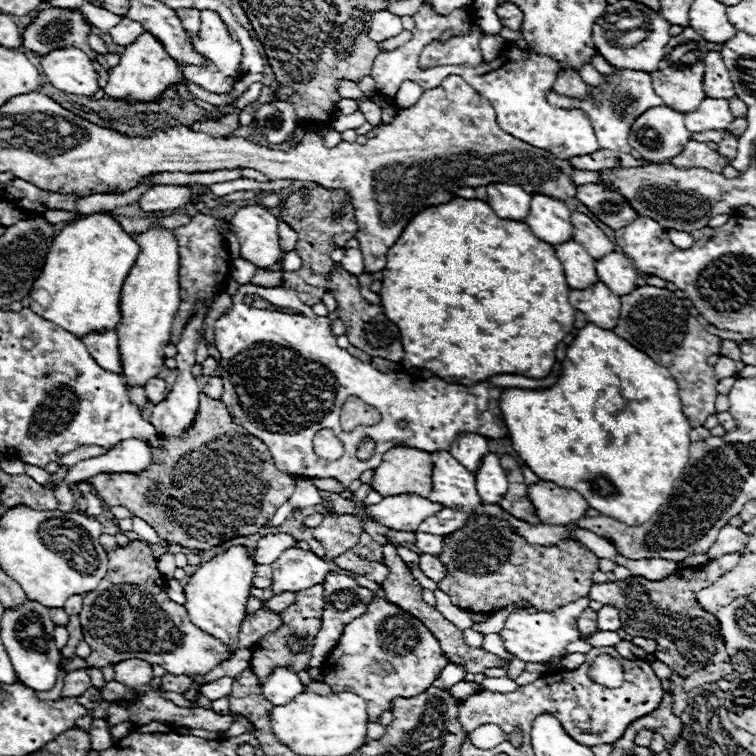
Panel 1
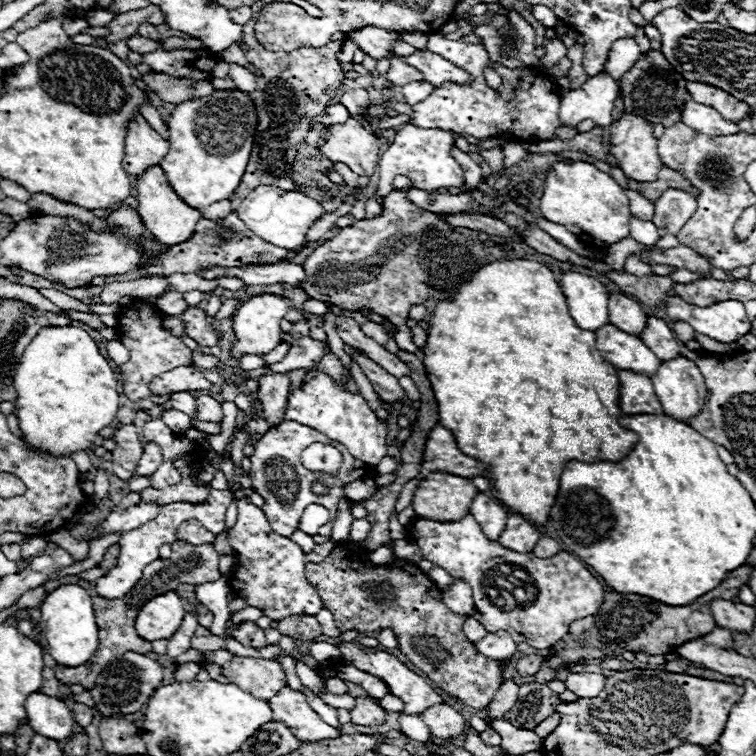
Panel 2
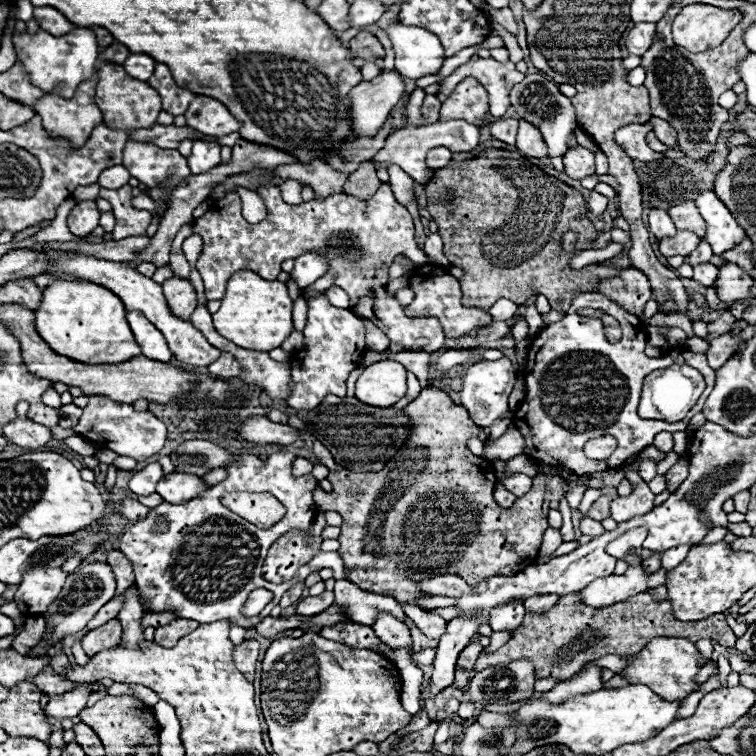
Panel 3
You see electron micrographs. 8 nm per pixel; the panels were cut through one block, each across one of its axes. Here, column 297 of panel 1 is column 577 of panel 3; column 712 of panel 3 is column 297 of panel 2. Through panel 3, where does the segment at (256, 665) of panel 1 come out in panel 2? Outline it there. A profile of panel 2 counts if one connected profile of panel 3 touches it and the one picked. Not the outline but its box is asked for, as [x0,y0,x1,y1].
[278,615,321,642]

